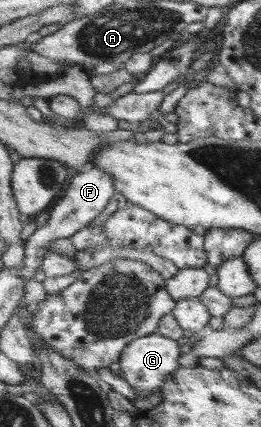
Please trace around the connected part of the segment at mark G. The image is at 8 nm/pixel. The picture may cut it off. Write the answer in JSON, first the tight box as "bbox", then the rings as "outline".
{"bbox":[119,332,182,398],"outline":[[[158,332],[143,336],[132,341],[124,349],[119,362],[122,371],[121,378],[136,390],[137,396],[148,398],[152,393],[160,393],[162,386],[180,369],[180,356],[182,356],[182,352],[180,352],[180,344],[176,339]]]}

